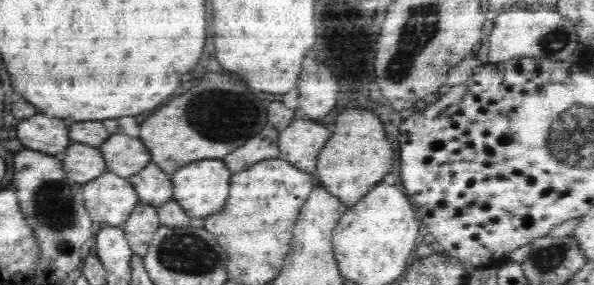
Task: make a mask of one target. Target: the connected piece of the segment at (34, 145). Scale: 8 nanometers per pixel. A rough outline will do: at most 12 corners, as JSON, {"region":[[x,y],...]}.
{"region":[[36,114],[18,124],[26,148],[52,155],[70,146],[68,126]]}

